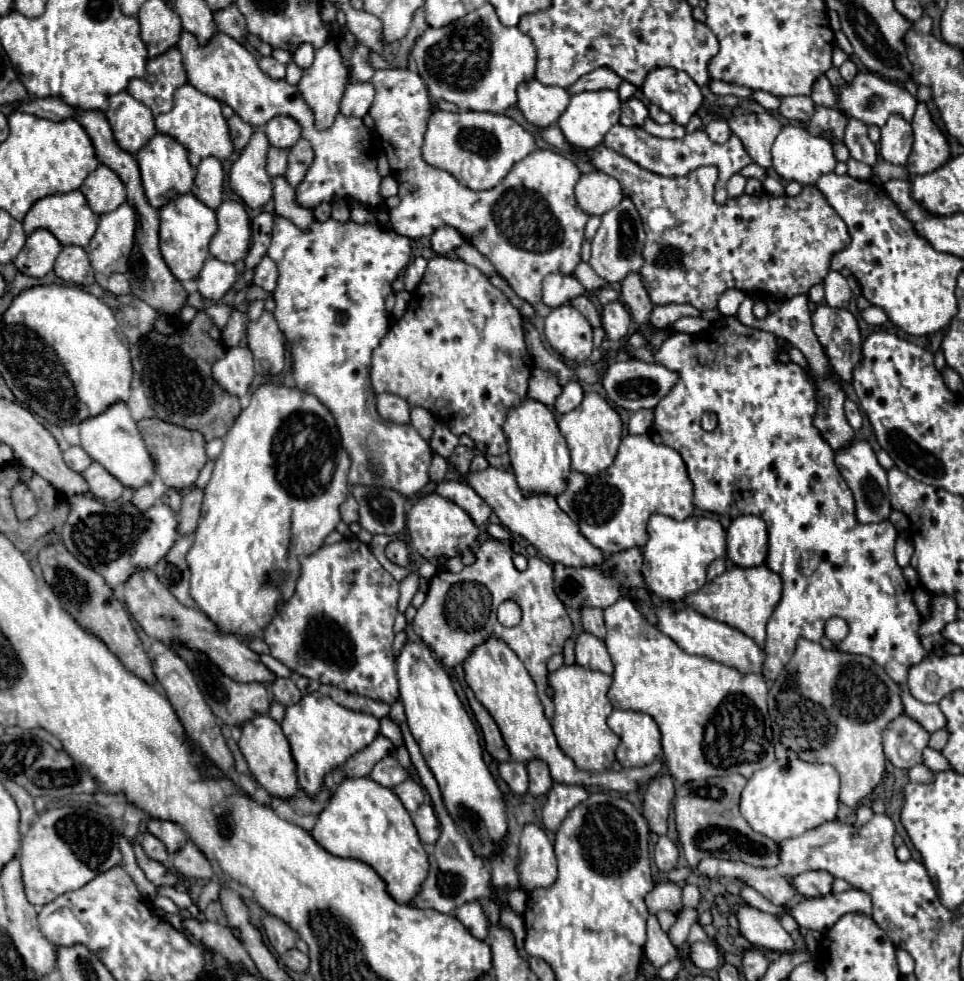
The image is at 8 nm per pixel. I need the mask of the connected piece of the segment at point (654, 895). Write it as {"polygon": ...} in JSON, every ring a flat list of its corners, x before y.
{"polygon":[[663,882,663,884,657,884,653,888,653,892,647,894,645,898,647,902,647,908,651,914,659,912,659,910,669,910,673,914,679,914,681,912,681,890,677,884,673,882]]}

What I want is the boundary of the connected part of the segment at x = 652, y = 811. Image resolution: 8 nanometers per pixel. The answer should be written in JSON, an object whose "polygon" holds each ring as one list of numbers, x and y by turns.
{"polygon":[[661,774,649,782,643,796,643,816,647,818,651,832,659,836,667,834,667,818,673,798,675,798,675,788,673,788,673,778,669,774]]}

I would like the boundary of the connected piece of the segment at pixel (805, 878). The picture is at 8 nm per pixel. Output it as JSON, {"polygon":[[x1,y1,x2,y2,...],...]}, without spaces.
{"polygon":[[821,870,819,872,803,872,803,874,795,876,791,882,799,894,803,894,807,898,817,898,817,896,831,894,833,876,829,872,821,872]]}

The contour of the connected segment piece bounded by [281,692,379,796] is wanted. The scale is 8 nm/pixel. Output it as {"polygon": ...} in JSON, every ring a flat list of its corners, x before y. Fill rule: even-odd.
{"polygon":[[313,692,303,696,297,704,285,708,281,728,291,744,299,786,309,796,315,796,317,790,323,786,323,776,327,772,331,772,333,768,343,764,349,756,357,754,375,740,375,736,379,734,379,720,371,714,347,710,337,702,333,702,331,698]]}

